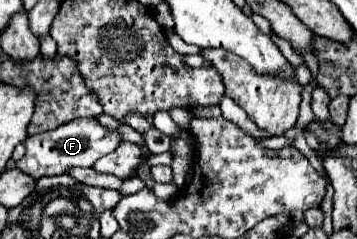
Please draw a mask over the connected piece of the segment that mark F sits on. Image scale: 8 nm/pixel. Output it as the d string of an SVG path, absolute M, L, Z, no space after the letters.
M97 119L69 121L67 125L61 125L59 129L27 137L27 141L23 143L25 155L17 161L17 167L23 173L29 173L33 179L41 179L45 175L61 175L69 167L93 167L99 157L117 149L121 141L123 139L117 131L109 131Z

